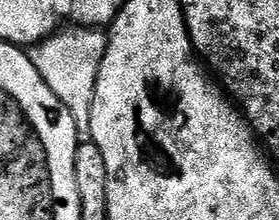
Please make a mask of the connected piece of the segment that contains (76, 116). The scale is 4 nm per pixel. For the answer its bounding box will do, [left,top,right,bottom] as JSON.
[29,26,108,141]

